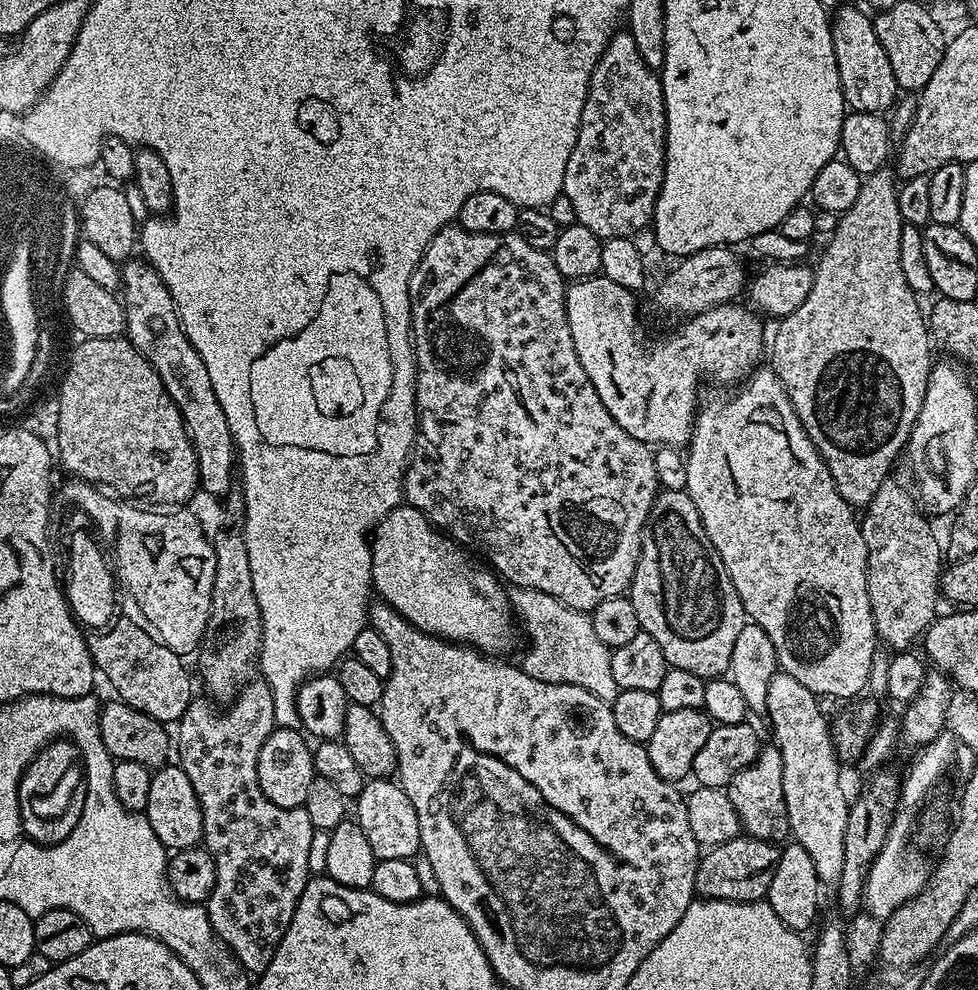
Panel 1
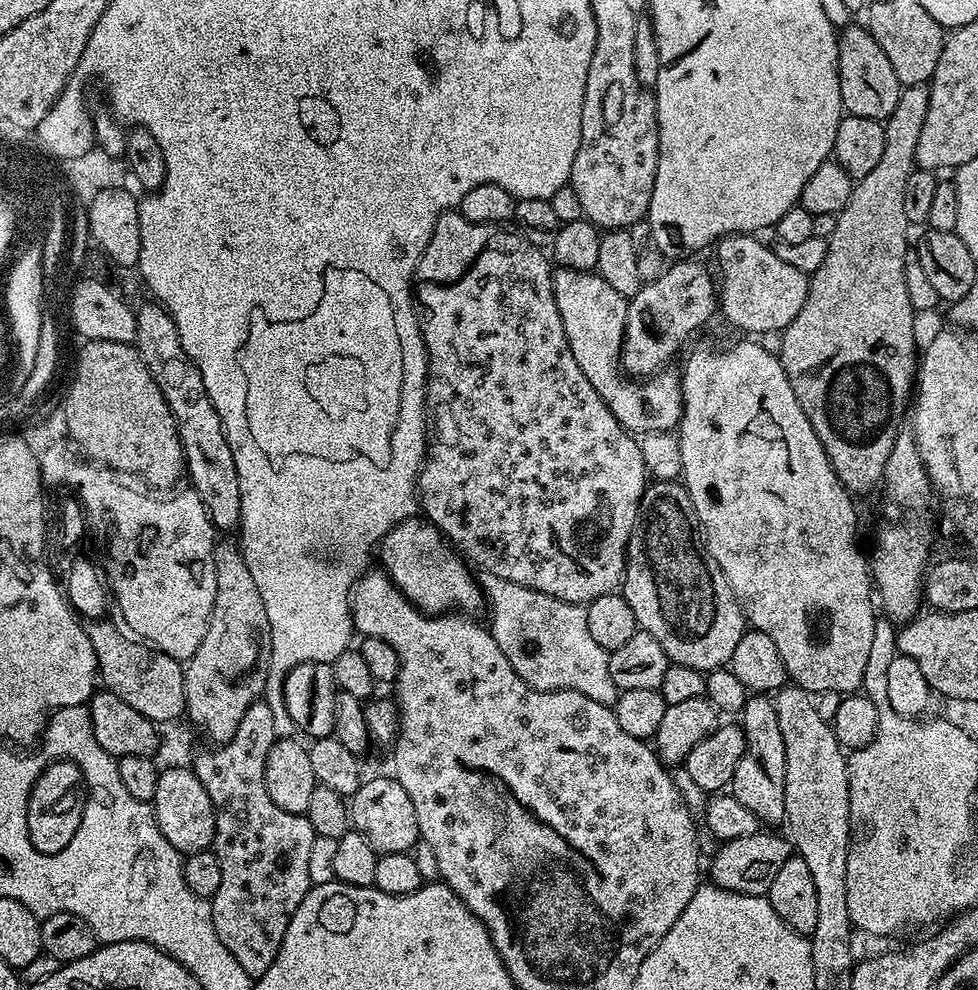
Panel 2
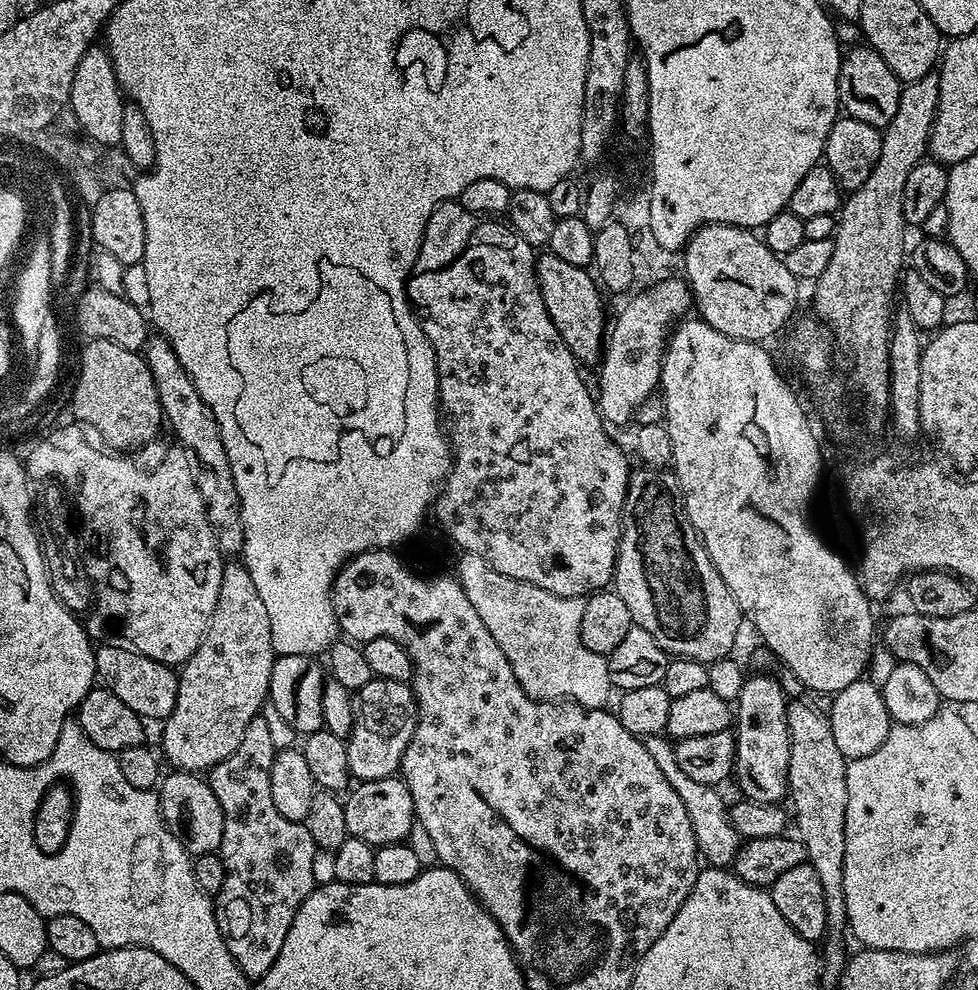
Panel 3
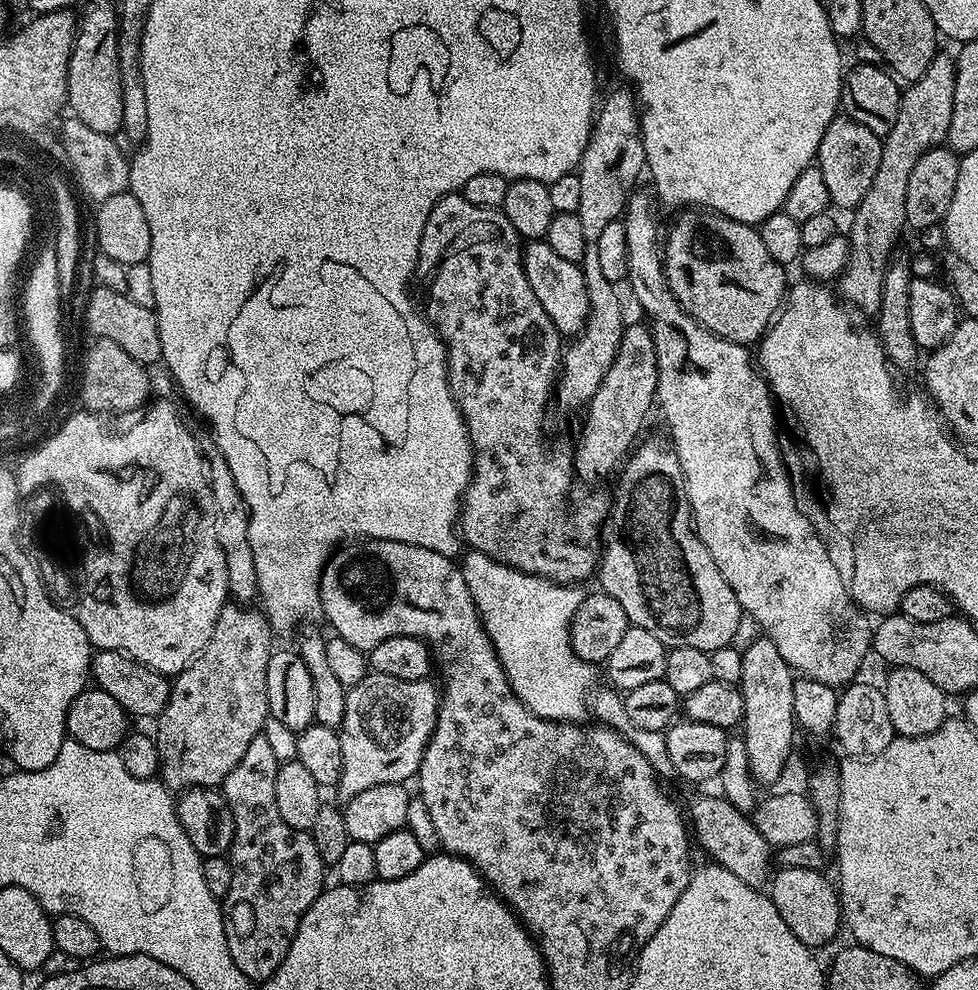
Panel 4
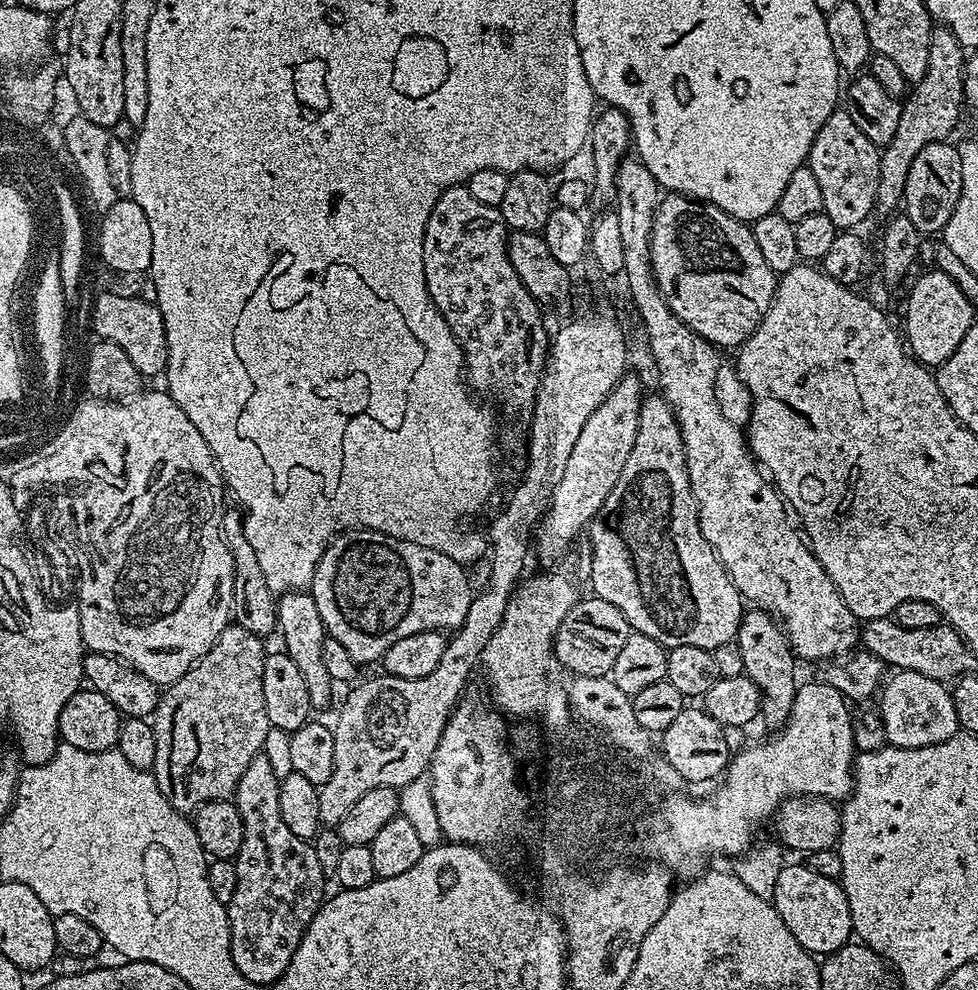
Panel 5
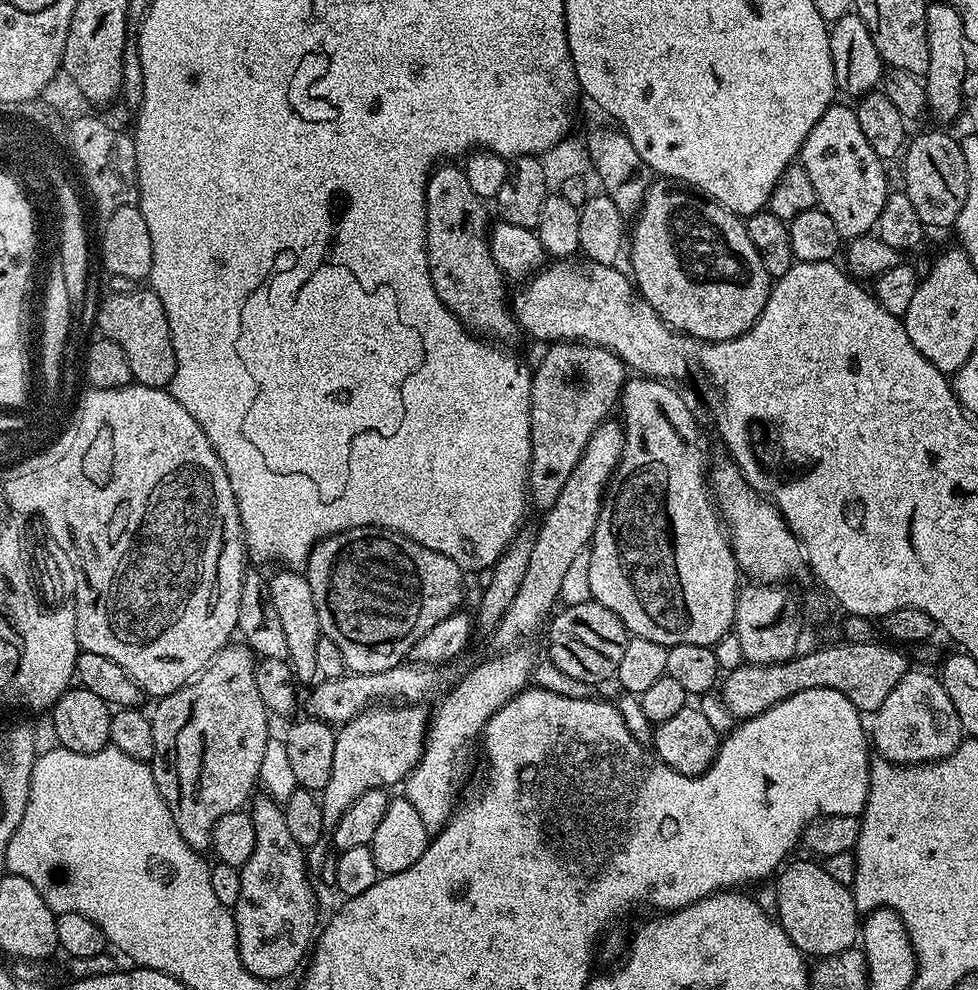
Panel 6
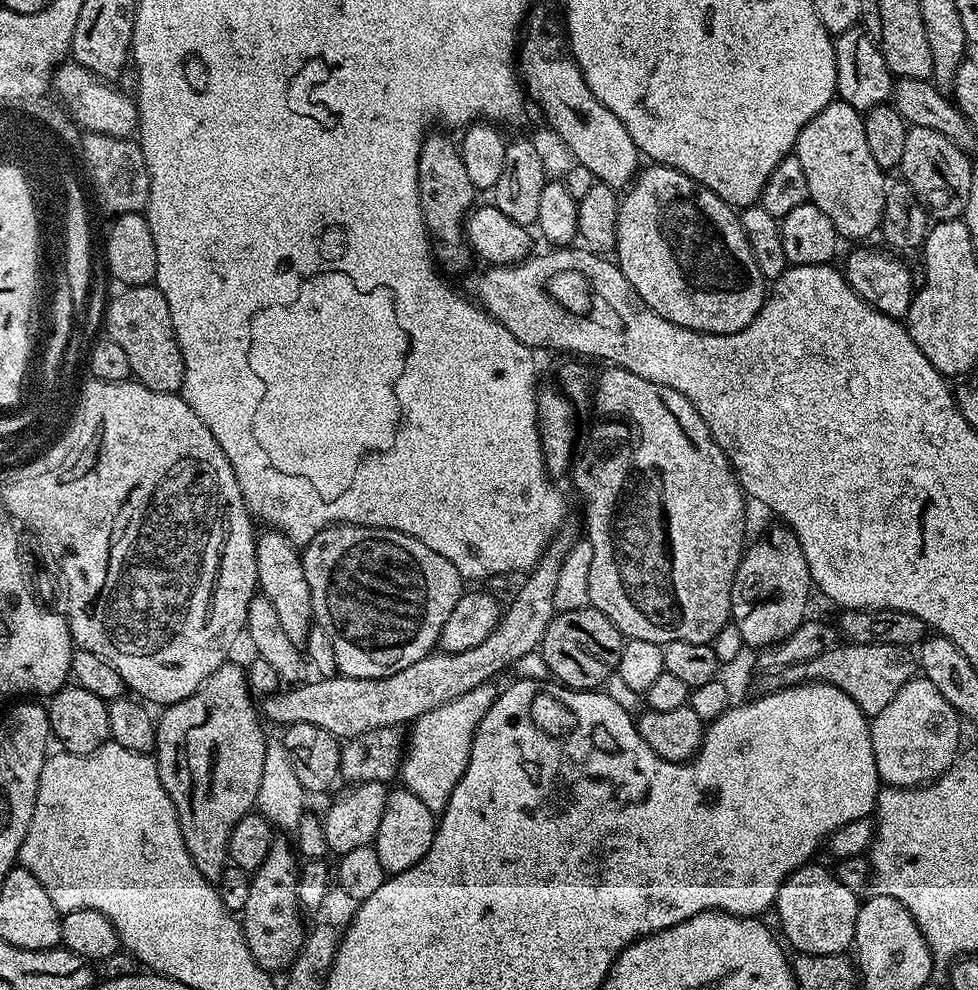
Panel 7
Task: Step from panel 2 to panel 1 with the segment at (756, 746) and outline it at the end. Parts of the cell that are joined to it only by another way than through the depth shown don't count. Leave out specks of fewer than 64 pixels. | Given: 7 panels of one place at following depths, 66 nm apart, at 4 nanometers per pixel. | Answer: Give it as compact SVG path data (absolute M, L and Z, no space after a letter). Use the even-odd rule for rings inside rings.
M761 747L754 763L738 770L726 791L740 819L740 827L747 835L773 842L783 841L789 835L786 798L782 790L782 754L779 748Z

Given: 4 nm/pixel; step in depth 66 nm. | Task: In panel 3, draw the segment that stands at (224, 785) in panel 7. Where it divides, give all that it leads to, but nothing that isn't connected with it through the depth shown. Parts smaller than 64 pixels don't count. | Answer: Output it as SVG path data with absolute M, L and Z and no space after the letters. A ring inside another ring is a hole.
M225 563L222 586L218 590L218 602L214 606L212 621L208 624L208 633L204 635L204 641L196 653L184 661L178 672L178 698L174 702L174 710L162 724L163 759L167 763L169 760L171 767L181 772L204 774L218 762L230 758L230 754L238 750L238 742L242 742L246 726L250 726L255 716L261 715L268 700L272 663L276 657L270 634L270 614L266 614L266 606L254 586L254 578L250 578L243 563Z

